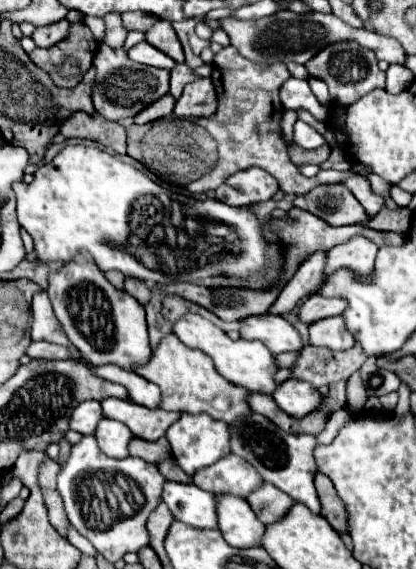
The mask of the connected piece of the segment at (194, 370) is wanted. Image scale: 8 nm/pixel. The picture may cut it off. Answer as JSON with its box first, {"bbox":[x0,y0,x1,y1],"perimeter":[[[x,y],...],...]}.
{"bbox":[134,333,250,423],"perimeter":[[[174,333],[162,337],[158,347],[152,351],[150,361],[144,367],[138,365],[134,373],[160,387],[162,399],[158,407],[162,407],[164,411],[208,413],[210,417],[226,423],[232,423],[242,415],[250,415],[250,407],[246,403],[248,391],[234,383],[228,383],[220,373],[216,373],[212,359],[206,353],[202,353],[200,349],[186,347]]]}

